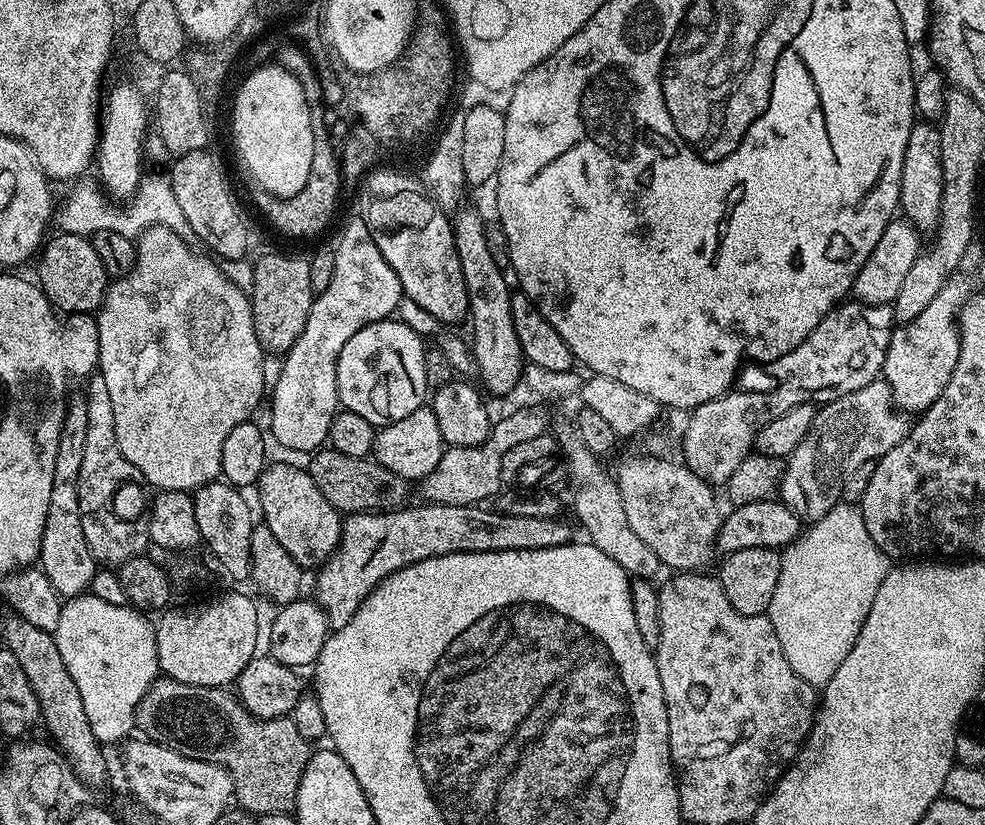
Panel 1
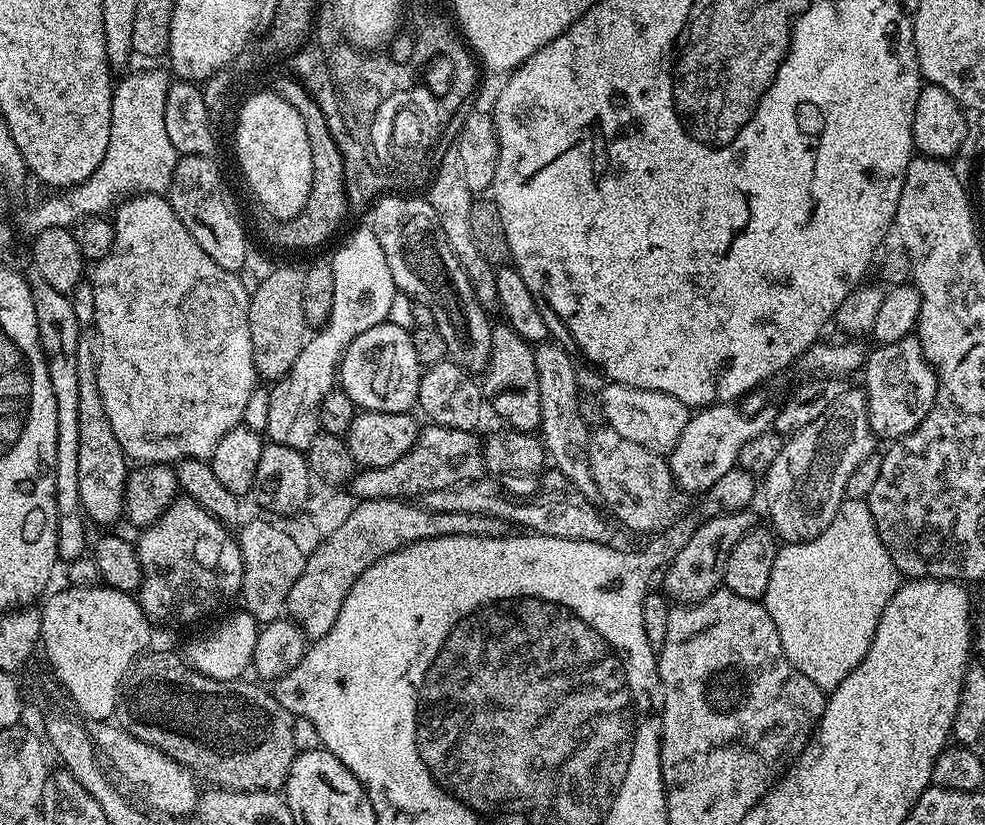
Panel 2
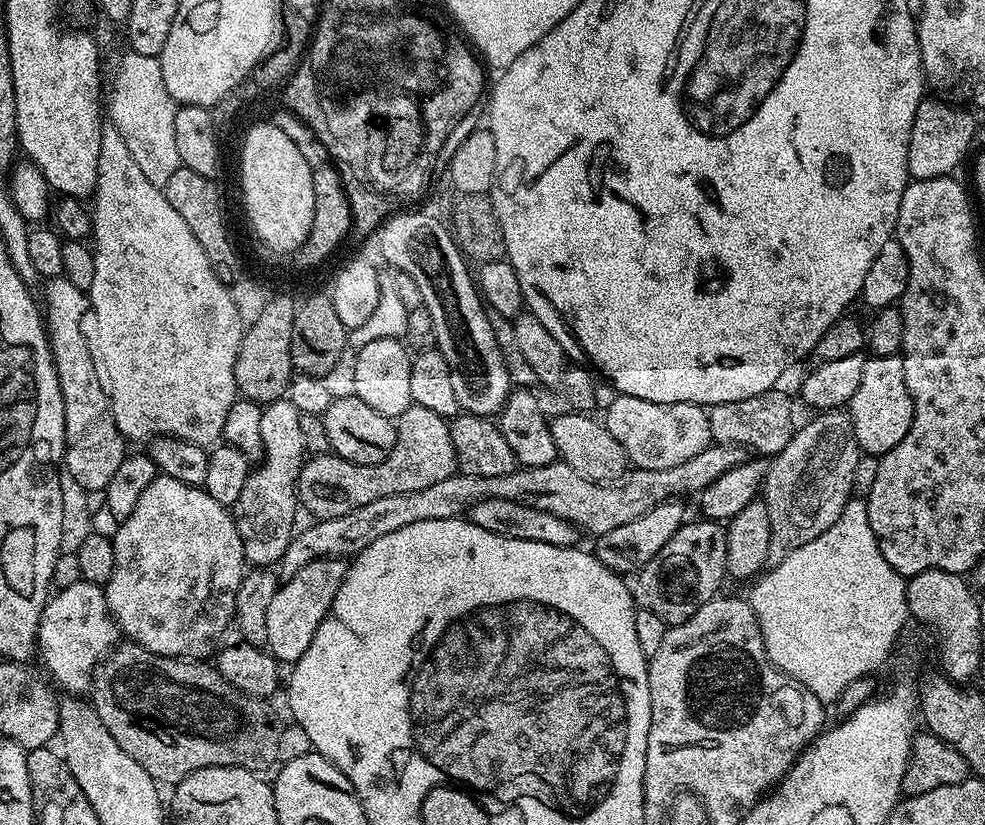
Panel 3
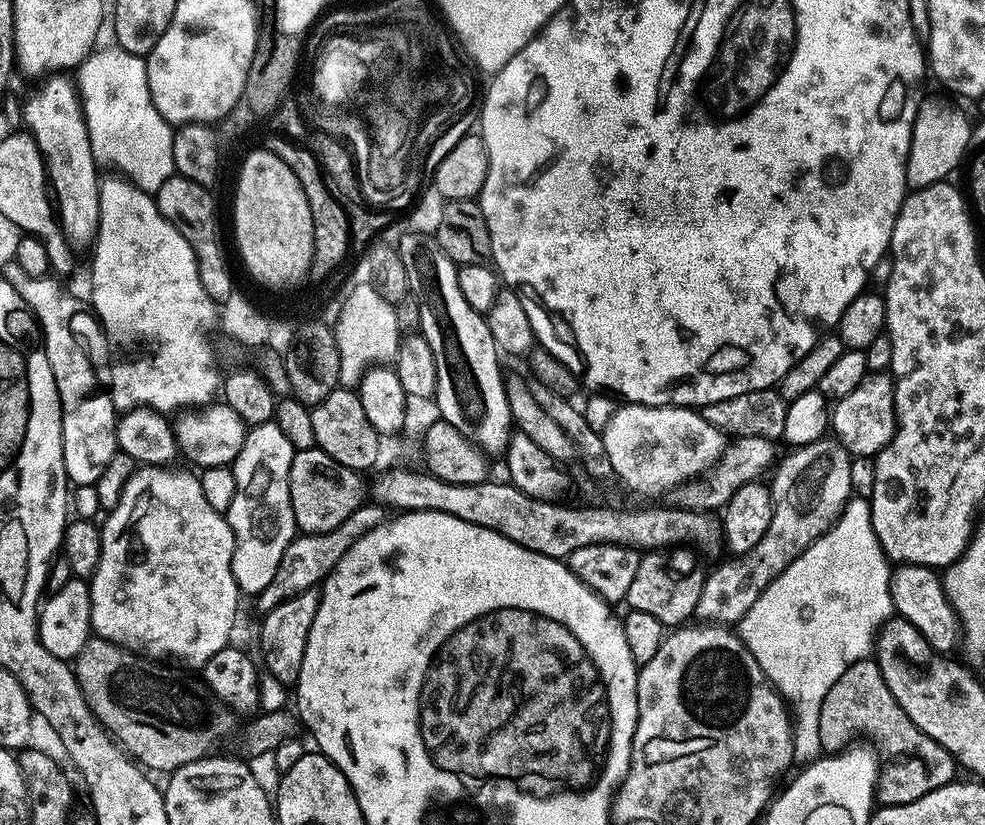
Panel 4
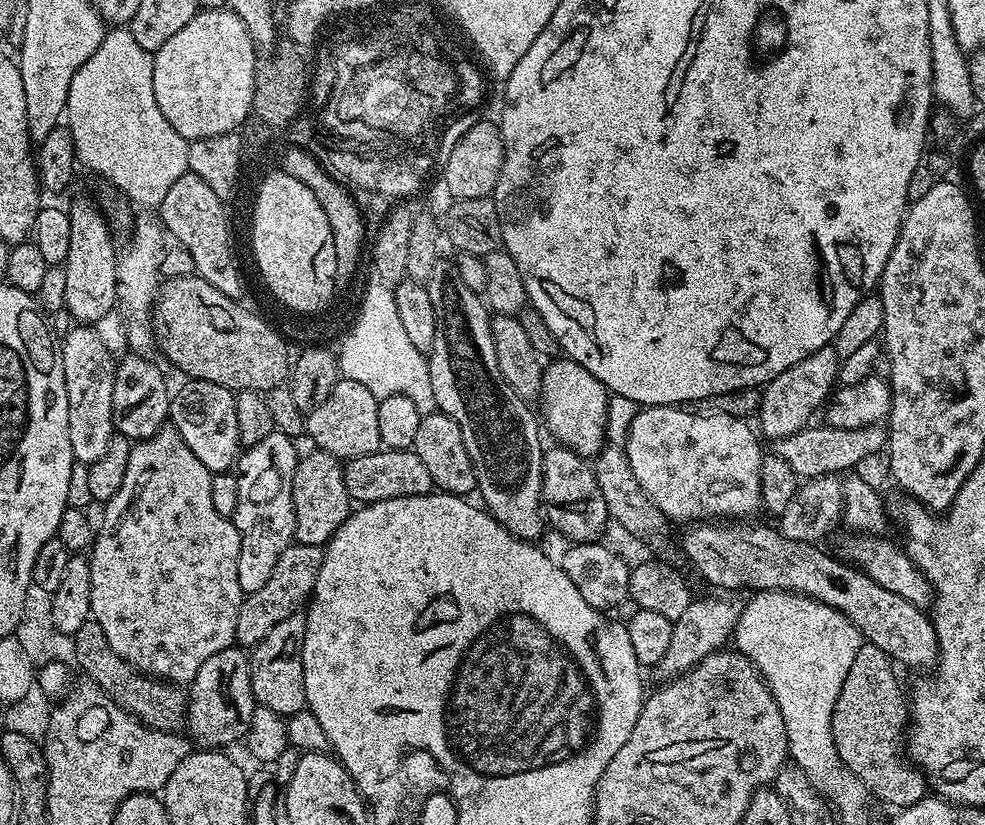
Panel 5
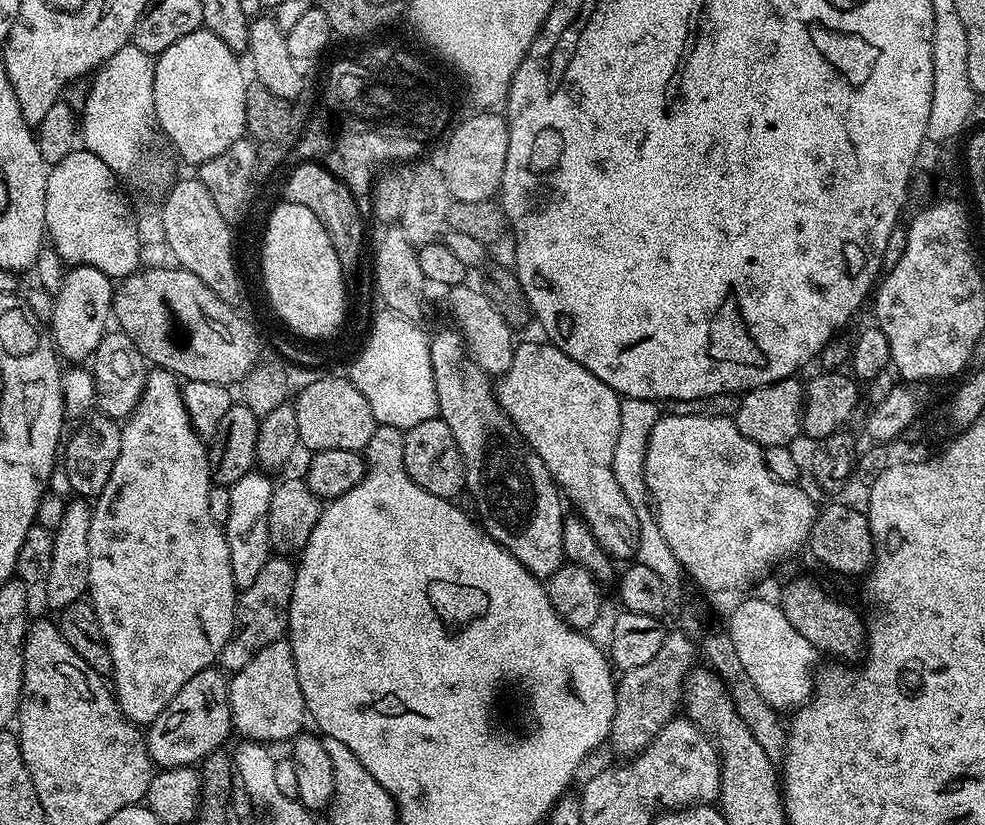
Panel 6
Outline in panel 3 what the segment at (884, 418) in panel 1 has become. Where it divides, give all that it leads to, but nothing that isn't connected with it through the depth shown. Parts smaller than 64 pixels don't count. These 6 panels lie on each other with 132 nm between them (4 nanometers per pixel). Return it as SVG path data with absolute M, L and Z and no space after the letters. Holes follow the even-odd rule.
M824 410L819 413L817 420L808 425L797 427L790 442L768 464L768 477L764 479L762 499L770 510L770 554L768 564L782 562L798 546L806 546L806 542L814 542L818 534L830 530L834 522L842 514L852 496L855 467L862 455L858 442L854 438L852 419L844 410Z

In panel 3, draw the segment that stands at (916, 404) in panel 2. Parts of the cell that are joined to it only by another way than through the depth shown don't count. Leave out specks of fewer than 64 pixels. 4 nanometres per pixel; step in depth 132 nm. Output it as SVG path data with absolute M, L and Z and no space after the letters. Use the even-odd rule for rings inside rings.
M903 355L872 356L865 359L862 366L862 382L858 390L854 390L854 398L847 404L846 411L852 419L854 438L861 453L882 457L894 450L894 446L898 446L898 442L906 438L914 418L914 406L906 384Z

